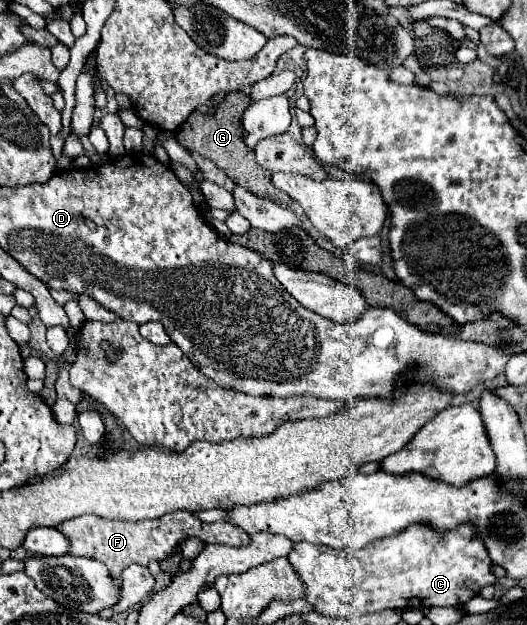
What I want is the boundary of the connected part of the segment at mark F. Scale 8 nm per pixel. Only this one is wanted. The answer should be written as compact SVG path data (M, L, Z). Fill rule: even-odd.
M175 511L159 519L147 519L147 521L135 521L135 523L109 521L95 515L83 515L83 517L57 525L57 529L69 537L71 555L85 555L85 557L105 563L113 577L119 577L121 571L131 563L147 565L151 559L161 561L169 557L173 549L189 537L199 537L205 543L221 543L221 545L249 543L249 535L241 527L235 527L231 523L203 523L199 517L195 517L189 511Z

